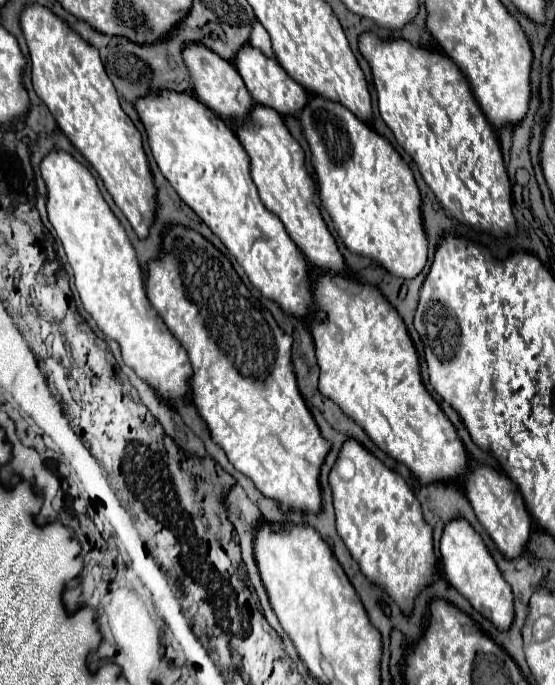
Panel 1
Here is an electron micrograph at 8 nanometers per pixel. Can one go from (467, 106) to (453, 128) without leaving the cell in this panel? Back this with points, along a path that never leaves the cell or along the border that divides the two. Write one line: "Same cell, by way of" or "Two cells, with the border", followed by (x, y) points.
Same cell, by way of (460, 116)

